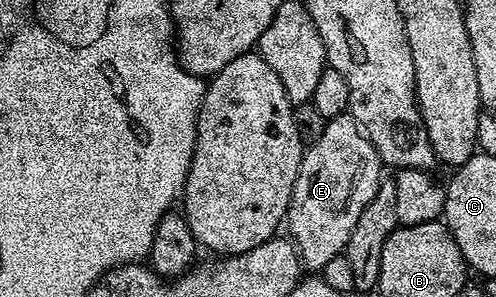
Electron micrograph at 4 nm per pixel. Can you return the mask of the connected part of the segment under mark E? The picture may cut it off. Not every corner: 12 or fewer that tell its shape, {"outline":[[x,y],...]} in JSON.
{"outline":[[349,113],[303,150],[284,223],[307,272],[345,252],[384,164]]}

